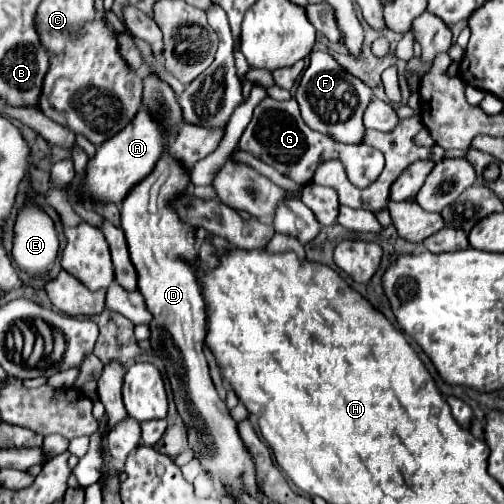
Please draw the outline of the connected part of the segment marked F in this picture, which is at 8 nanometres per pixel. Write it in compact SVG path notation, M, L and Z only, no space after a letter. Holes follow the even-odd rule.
M312 52L310 54L310 66L306 68L306 72L300 80L300 86L296 90L296 100L300 104L304 122L312 130L326 134L344 144L360 144L362 142L362 138L366 134L362 118L364 118L368 104L372 102L372 90L360 78L356 78L348 70L344 70L328 52ZM340 102L348 104L348 108L352 110L348 120L338 120L338 114L342 112L338 106Z

